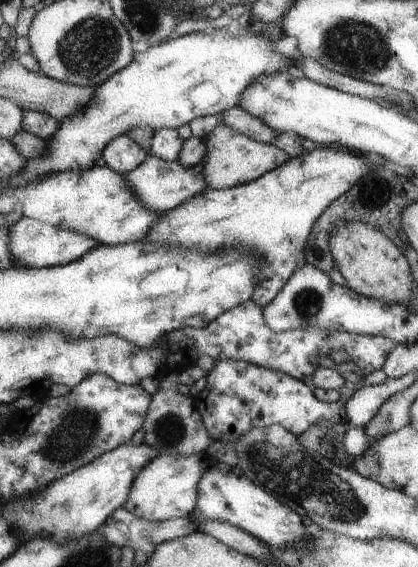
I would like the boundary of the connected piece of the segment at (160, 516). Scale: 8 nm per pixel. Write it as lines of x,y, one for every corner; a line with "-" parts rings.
180,454
159,455
148,466
136,474
130,488
130,496
123,508
137,518
164,521
192,517
192,510
198,502
198,482
210,468
208,459
201,455
181,456

